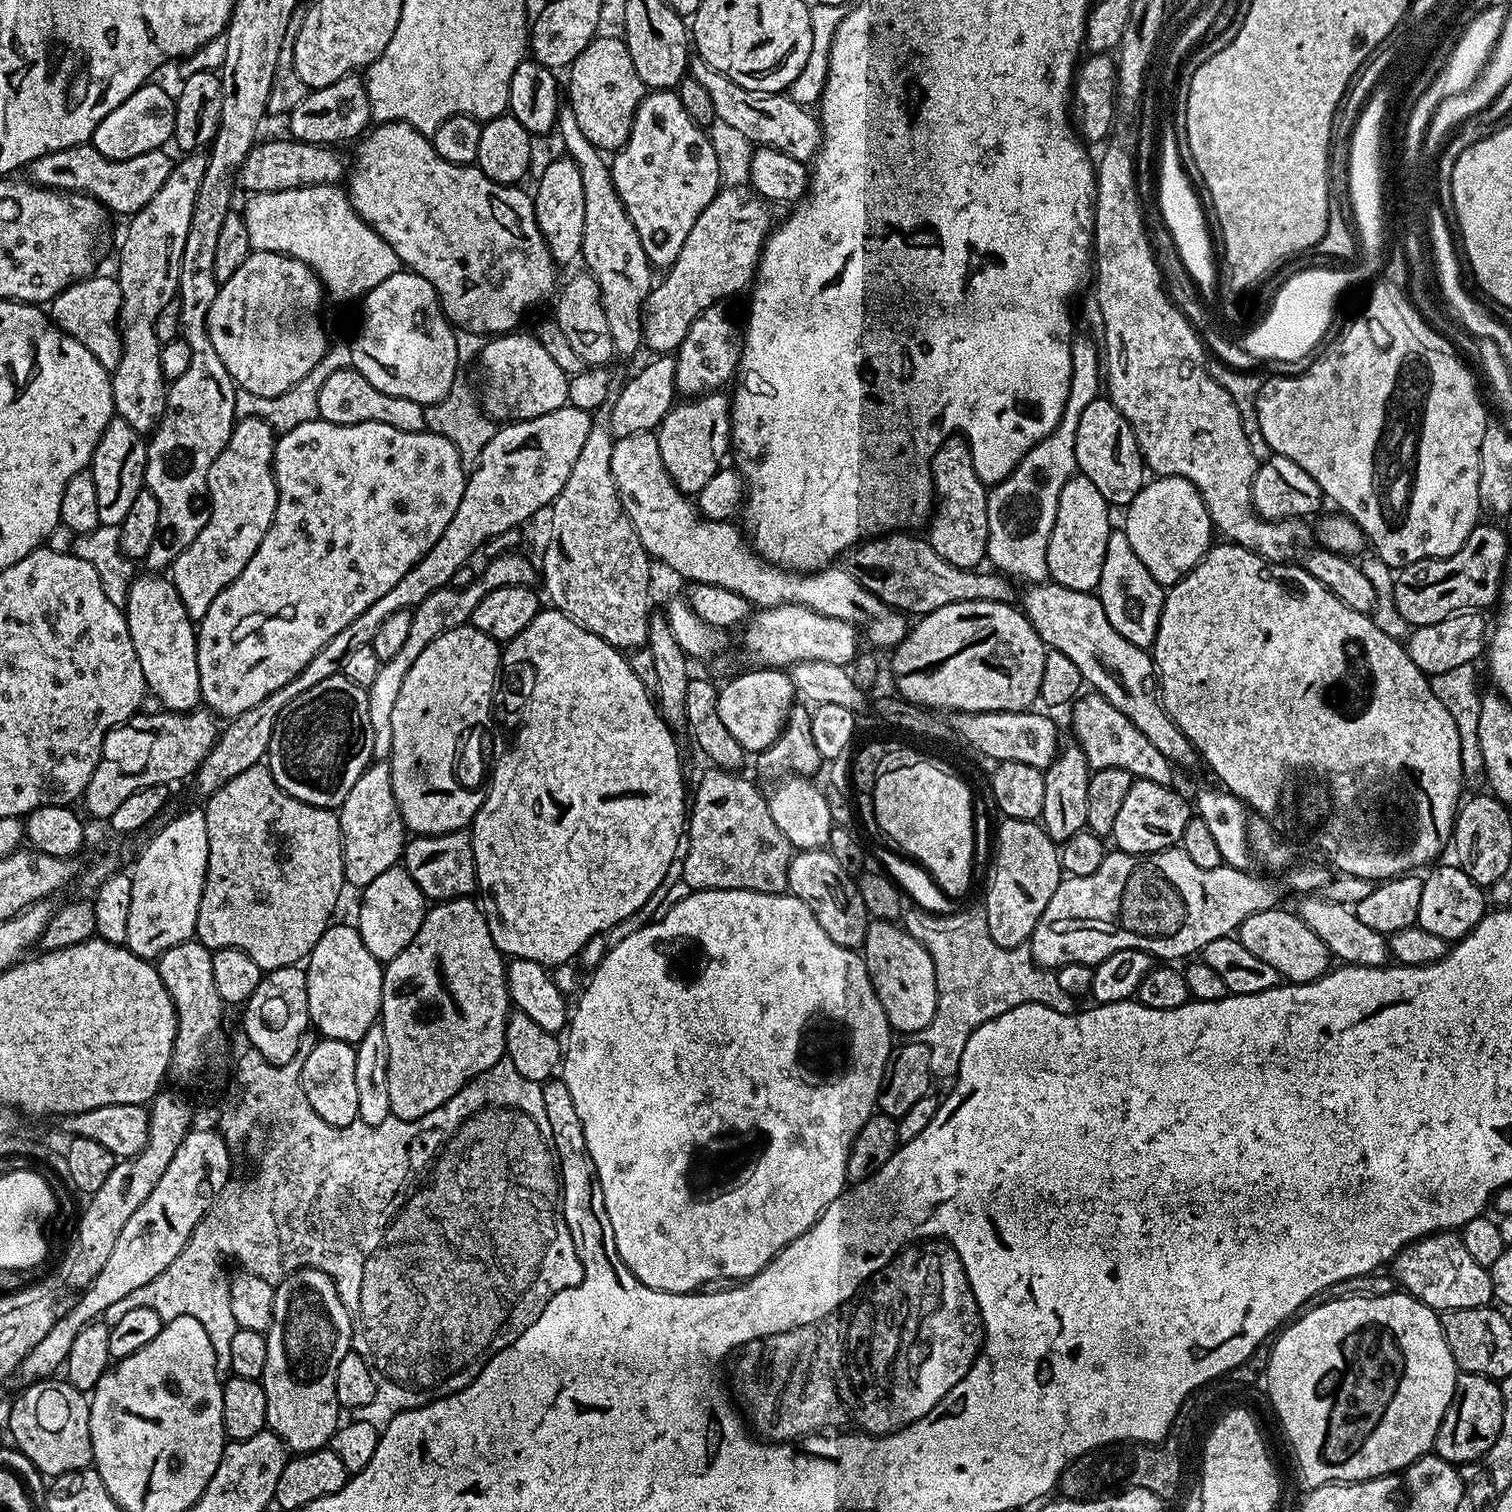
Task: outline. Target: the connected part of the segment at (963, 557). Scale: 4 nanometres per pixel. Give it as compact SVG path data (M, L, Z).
M948 438L941 443L932 459L932 483L936 505L927 525L929 546L938 558L950 562L950 566L979 569L988 555L989 489L978 478L978 470L974 470L967 440Z

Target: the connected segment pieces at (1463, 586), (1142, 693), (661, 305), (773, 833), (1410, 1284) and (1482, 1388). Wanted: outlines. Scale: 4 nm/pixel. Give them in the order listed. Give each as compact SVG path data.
M1477 523L1470 538L1466 538L1464 545L1454 554L1433 560L1419 560L1395 573L1392 604L1408 626L1430 626L1464 608L1488 610L1488 607L1491 609L1497 603L1504 570L1509 563L1508 540L1502 529L1484 523Z
M1051 582L1025 589L1022 611L1034 626L1040 641L1049 649L1066 654L1081 671L1083 683L1091 691L1104 696L1110 706L1122 710L1122 714L1126 714L1126 718L1130 718L1130 722L1134 722L1134 726L1138 726L1138 730L1142 730L1142 734L1146 734L1146 738L1150 738L1150 742L1154 742L1173 765L1188 768L1197 763L1196 747L1170 718L1158 695L1158 677L1151 655L1134 646L1134 642L1126 642L1126 638L1110 626L1110 618L1106 618L1106 610L1102 610L1099 595L1070 590Z
M721 187L710 206L706 206L702 214L698 214L698 222L690 226L690 234L686 234L686 242L682 242L678 258L663 273L664 281L661 284L659 281L649 293L643 306L643 343L652 347L653 353L675 353L682 338L686 338L686 330L694 326L694 318L701 316L710 306L727 301L727 296L742 291L744 287L745 291L753 281L760 263L760 252L774 220L768 217L769 205L747 187L744 188Z
M715 766L700 780L696 793L690 796L690 811L686 816L686 847L682 852L684 880L692 890L717 888L718 890L754 890L766 894L788 892L788 871L794 849L786 834L778 830L774 818L770 818L768 797L759 792L746 777L732 770Z
M1455 1231L1433 1232L1408 1244L1391 1261L1390 1272L1397 1285L1415 1300L1421 1300L1438 1314L1454 1310L1486 1308L1493 1303L1492 1273L1479 1265Z
M1460 1372L1454 1386L1454 1398L1442 1418L1442 1426L1436 1435L1435 1455L1451 1464L1465 1466L1483 1461L1485 1454L1494 1446L1502 1430L1504 1396L1500 1393L1500 1384L1491 1376Z

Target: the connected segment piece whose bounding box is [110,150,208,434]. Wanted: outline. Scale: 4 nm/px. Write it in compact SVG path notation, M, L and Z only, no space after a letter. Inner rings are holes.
M197 150L179 157L172 165L170 178L162 190L142 206L142 210L127 221L128 233L120 248L120 269L114 272L120 284L120 345L122 358L110 373L114 394L115 415L130 422L134 430L151 434L160 425L166 410L168 384L162 374L161 342L156 333L158 314L171 300L177 299L180 287L178 274L182 262L182 249L186 247L186 233L190 230L190 214L198 199L198 186L206 174L208 157ZM148 344L148 356L144 347Z

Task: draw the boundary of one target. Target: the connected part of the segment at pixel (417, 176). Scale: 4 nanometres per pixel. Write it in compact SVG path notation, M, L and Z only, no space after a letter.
M406 122L377 123L356 146L356 169L353 172L351 169L346 176L346 191L352 201L354 210L374 231L382 238L386 238L386 242L390 242L390 246L394 246L394 254L398 254L401 265L407 271L417 272L422 278L426 278L426 282L430 282L430 286L434 286L449 324L466 332L507 334L521 327L520 319L539 302L540 296L550 295L549 297L551 297L553 295L554 289L557 287L556 271L558 271L558 265L553 260L550 250L538 230L536 206L533 197L529 193L527 196L522 190L523 187L494 182L482 169L471 164L446 162L446 158L442 158L434 150L431 139L418 130L414 130L414 126L410 126Z

